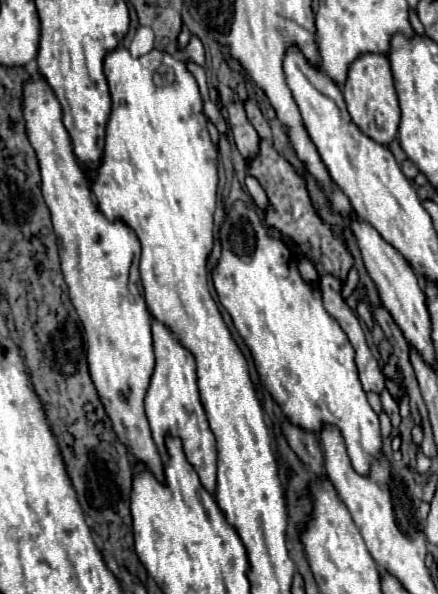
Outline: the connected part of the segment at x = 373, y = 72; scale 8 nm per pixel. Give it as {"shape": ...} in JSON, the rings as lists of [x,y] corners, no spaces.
{"shape":[[[363,53],[359,55],[347,71],[347,79],[343,83],[343,97],[347,109],[355,121],[355,125],[369,135],[373,141],[381,145],[389,145],[399,129],[399,101],[393,85],[393,75],[389,67],[387,55],[381,53]]]}

